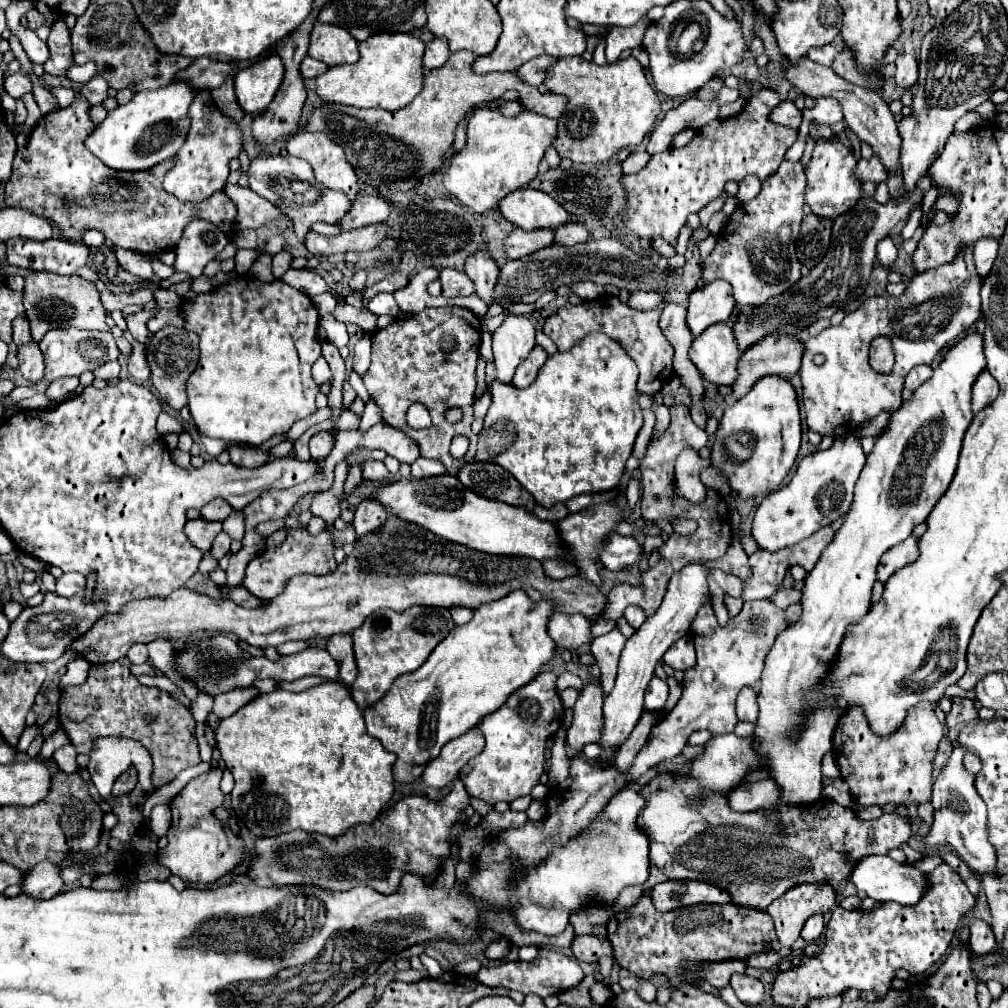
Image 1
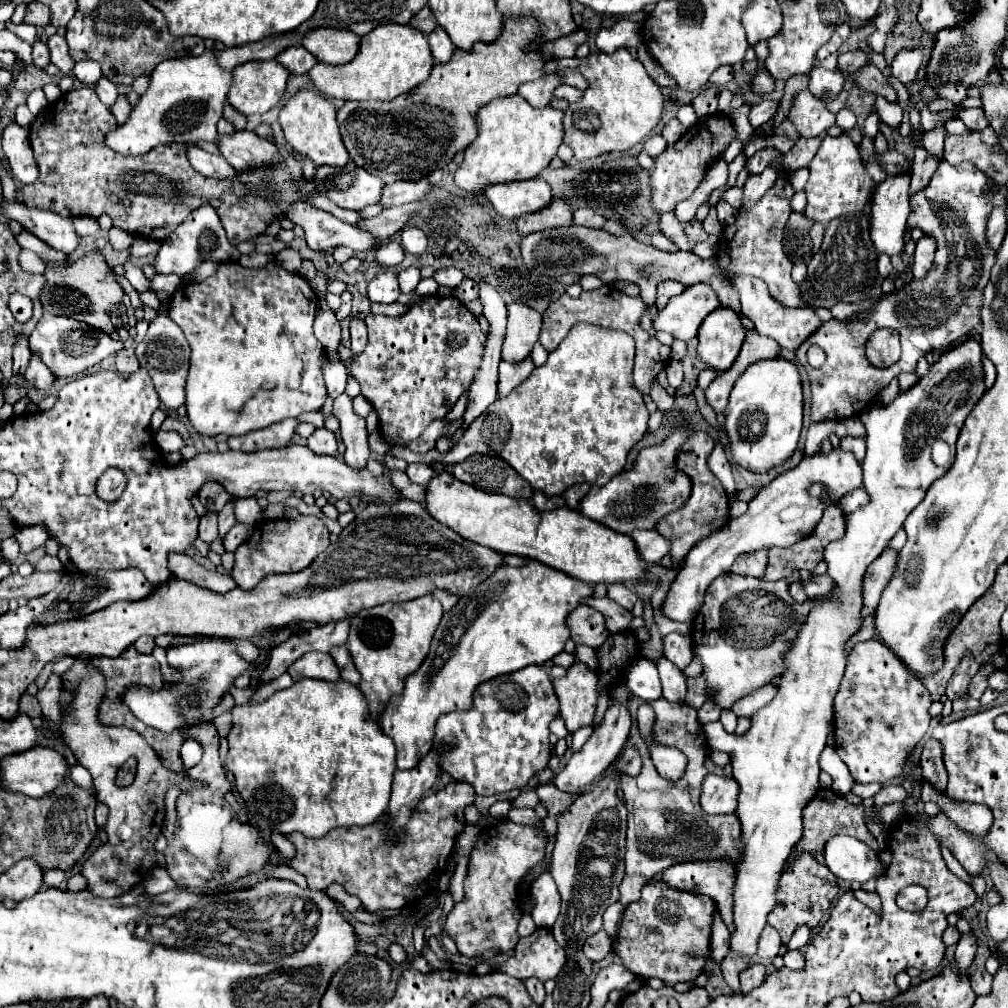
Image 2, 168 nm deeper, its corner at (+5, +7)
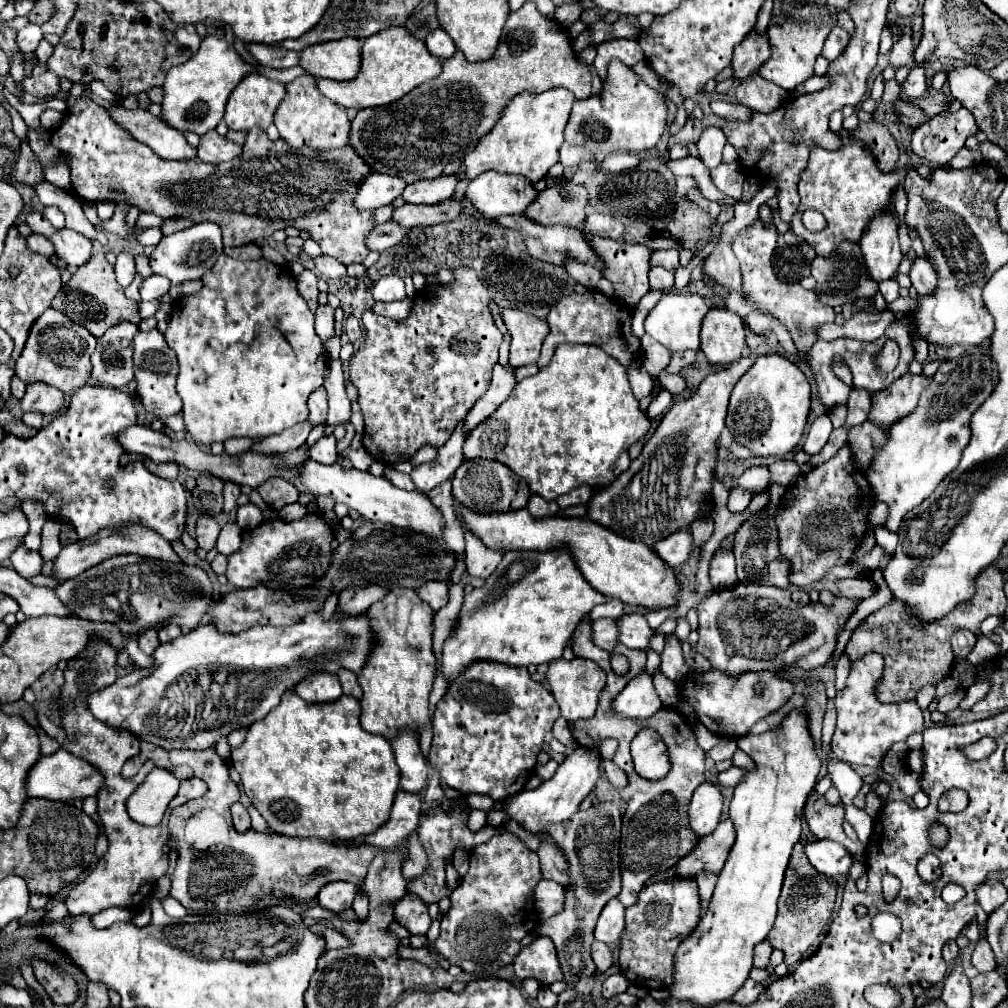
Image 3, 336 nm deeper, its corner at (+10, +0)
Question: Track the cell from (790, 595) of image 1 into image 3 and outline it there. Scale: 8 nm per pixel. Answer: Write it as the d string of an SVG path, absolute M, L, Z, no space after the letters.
M852 578L852 580L838 580L838 594L848 598L868 598L876 592L876 584L868 578Z

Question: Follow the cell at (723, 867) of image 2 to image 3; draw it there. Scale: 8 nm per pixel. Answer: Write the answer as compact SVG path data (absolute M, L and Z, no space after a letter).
M722 820L718 824L718 828L704 836L700 840L700 846L696 848L696 852L688 854L688 858L682 858L676 864L676 876L678 878L696 878L700 872L706 874L720 874L728 852L734 844L734 826L730 820Z

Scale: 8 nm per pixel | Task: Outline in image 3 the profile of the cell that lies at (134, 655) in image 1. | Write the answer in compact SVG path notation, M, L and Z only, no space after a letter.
M146 630L140 638L138 638L138 646L140 646L140 650L144 652L144 654L148 654L148 656L152 656L154 654L154 650L158 648L158 632L156 630Z

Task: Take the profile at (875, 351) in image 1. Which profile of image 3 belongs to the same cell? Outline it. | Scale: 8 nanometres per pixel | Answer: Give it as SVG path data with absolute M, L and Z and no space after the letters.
M894 340L884 342L882 350L874 356L874 364L884 374L888 374L888 372L892 372L896 368L896 364L898 364L898 346L896 346Z

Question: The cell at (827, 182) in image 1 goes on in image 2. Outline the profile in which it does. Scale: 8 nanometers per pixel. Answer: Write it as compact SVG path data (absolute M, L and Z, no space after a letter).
M845 133L839 137L823 139L823 145L809 163L809 171L811 175L805 185L805 195L807 195L805 217L815 219L821 225L829 225L831 219L845 213L865 211L865 205L871 201L871 195L875 191L875 181L869 177L861 161L859 145L855 145L853 139Z

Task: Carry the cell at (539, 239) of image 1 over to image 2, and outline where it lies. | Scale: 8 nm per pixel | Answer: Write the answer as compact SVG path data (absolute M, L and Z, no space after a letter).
M553 199L553 203L549 203L549 207L545 209L537 213L521 215L517 219L517 229L519 229L519 235L529 235L529 233L537 233L553 227L571 225L571 223L573 223L573 213L569 205L563 199Z

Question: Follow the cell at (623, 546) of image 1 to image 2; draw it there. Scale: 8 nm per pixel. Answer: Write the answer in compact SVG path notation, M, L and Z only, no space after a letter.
M633 531L631 537L635 539L641 557L649 565L659 563L669 553L669 539L657 531Z

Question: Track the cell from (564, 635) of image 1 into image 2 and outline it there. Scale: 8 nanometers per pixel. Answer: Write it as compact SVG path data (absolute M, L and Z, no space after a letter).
M579 605L571 615L569 615L569 629L571 629L571 639L575 643L589 645L593 649L601 647L605 639L609 637L609 629L605 625L605 617L589 607L589 605Z

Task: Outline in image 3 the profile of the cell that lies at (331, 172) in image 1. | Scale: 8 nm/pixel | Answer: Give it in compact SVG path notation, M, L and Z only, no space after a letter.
M304 74L294 82L286 84L286 96L274 114L274 124L280 132L280 138L292 150L298 150L302 146L310 146L318 152L342 148L348 142L348 130L350 130L350 120L346 116L346 110L318 92L316 78L312 74Z

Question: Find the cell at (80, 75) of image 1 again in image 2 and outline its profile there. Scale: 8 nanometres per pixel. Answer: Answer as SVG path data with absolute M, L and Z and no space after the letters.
M79 61L79 63L75 63L73 75L75 75L79 81L87 83L87 85L95 85L95 83L103 77L101 67L99 67L97 61Z

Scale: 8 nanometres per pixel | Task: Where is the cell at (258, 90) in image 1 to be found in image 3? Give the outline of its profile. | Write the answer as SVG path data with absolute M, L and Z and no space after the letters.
M252 72L232 90L226 102L224 120L232 130L250 130L254 126L266 130L274 112L286 94L286 86L264 74Z

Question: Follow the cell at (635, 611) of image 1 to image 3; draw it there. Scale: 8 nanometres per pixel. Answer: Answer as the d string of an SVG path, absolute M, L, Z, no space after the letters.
M608 600L600 606L596 606L590 616L592 620L598 620L598 618L620 618L624 614L624 602L620 600Z

